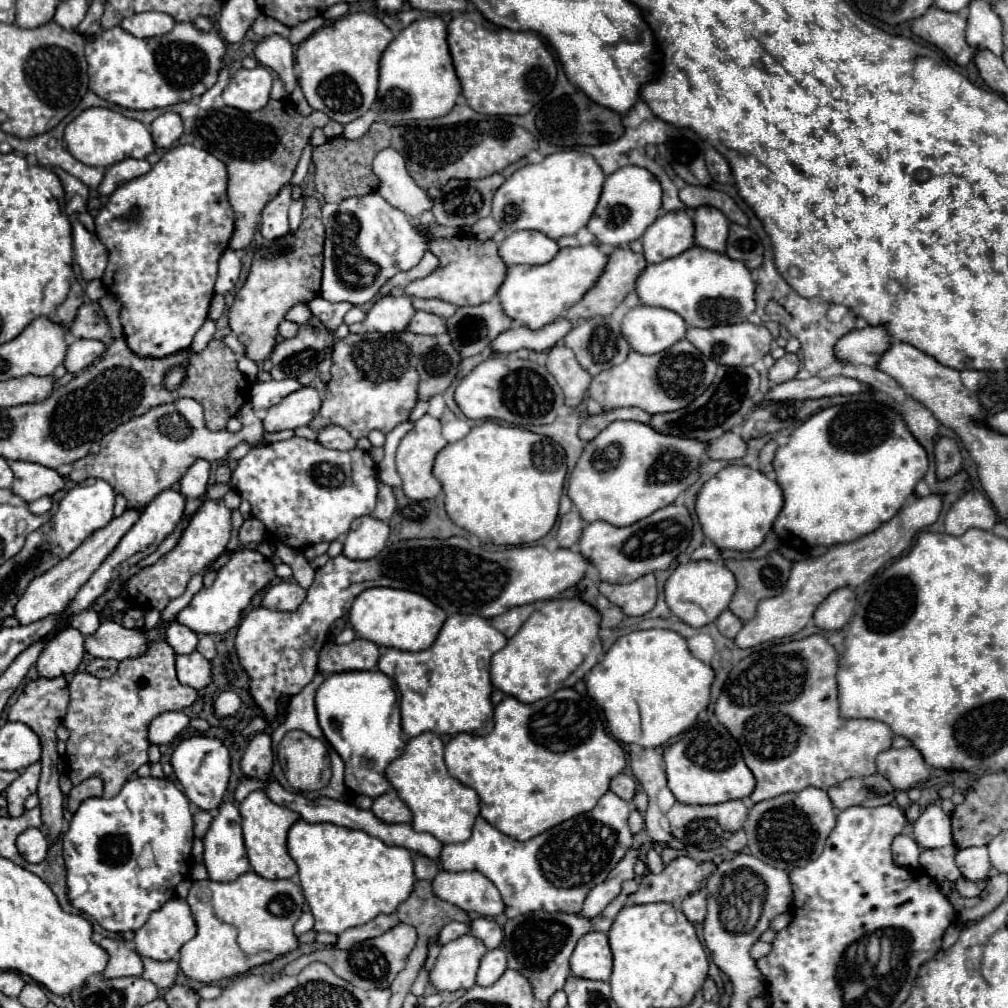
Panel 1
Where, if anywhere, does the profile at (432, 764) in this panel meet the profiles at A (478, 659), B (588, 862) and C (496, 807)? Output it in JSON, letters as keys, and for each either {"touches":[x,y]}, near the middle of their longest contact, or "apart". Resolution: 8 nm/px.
{"A":{"touches":[424,732]},"B":{"touches":[464,840]},"C":{"touches":[460,782]}}

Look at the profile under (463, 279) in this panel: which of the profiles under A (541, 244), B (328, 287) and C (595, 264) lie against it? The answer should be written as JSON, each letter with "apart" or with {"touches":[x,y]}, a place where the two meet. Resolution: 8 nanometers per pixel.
{"A":{"touches":[499,256]},"B":{"touches":[442,238]},"C":{"touches":[504,277]}}

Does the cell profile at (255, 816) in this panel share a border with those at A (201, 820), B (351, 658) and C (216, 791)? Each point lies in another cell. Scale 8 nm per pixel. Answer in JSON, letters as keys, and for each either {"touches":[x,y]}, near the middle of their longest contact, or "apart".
{"A":"apart","B":"apart","C":"apart"}

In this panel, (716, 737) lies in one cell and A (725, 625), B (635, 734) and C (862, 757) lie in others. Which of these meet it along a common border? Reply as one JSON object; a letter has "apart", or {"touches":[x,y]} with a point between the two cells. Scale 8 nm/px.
{"A":"apart","B":{"touches":[686,729]},"C":{"touches":[740,751]}}

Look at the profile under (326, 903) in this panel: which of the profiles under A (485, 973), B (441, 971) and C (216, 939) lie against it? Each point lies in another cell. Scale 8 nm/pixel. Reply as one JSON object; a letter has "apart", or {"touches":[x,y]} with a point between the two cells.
{"A":"apart","B":"apart","C":{"touches":[301,890]}}

